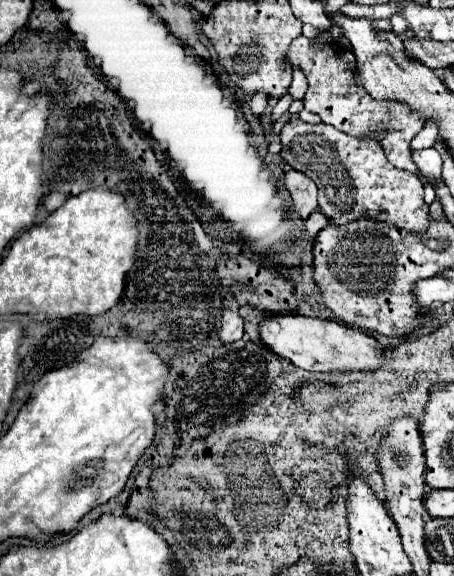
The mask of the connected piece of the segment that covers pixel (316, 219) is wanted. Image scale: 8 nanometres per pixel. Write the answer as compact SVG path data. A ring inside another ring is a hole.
M317 210L317 212L313 212L313 214L305 220L305 230L307 230L307 234L309 234L309 236L313 236L313 238L315 238L315 236L317 236L317 232L319 232L321 228L325 228L329 222L331 222L331 220L329 220L323 212L319 212L319 210Z

